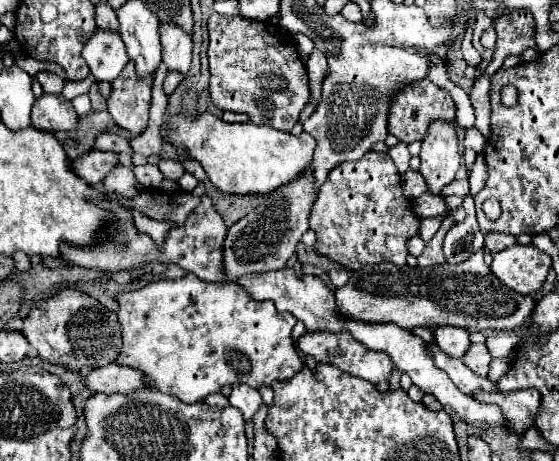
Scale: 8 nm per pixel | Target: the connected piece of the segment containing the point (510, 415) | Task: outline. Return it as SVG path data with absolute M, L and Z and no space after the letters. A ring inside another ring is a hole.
M534 388L502 392L502 394L478 392L474 398L480 402L486 402L486 404L500 406L500 410L506 418L508 430L518 432L518 434L522 434L524 430L528 430L534 424L536 412L540 408L540 392Z

